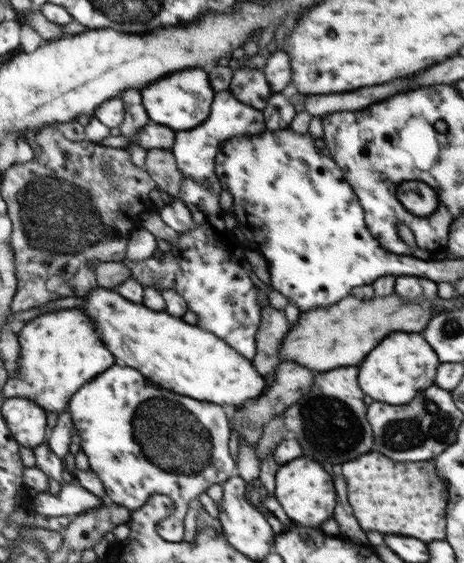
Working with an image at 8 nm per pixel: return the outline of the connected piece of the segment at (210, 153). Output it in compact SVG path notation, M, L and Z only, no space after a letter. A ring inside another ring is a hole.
M229 91L215 93L207 121L195 129L177 132L174 145L169 149L182 174L179 199L191 211L197 227L187 233L179 233L178 239L165 247L164 255L159 259L123 260L123 264L131 270L131 279L143 284L143 287L154 287L159 291L177 290L185 298L188 309L197 314L197 326L211 331L249 360L256 354L255 339L261 323L261 307L257 302L258 291L253 283L253 271L223 221L225 212L219 205L222 185L214 173L214 164L222 144L231 137L260 135L265 130L262 111L239 103Z

